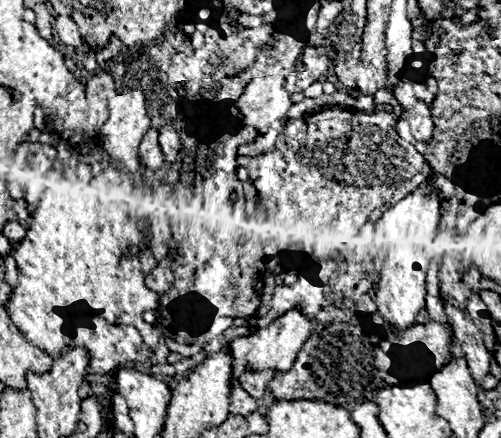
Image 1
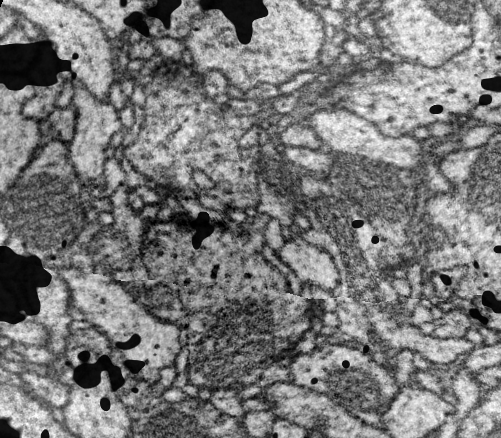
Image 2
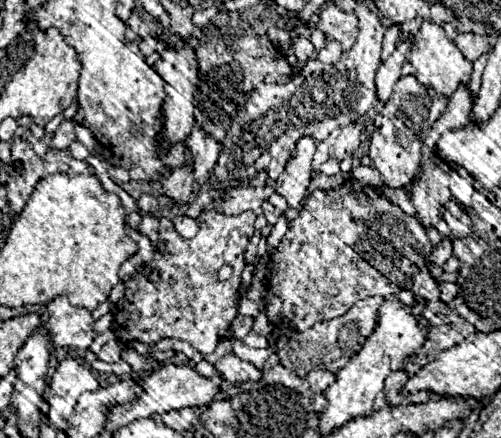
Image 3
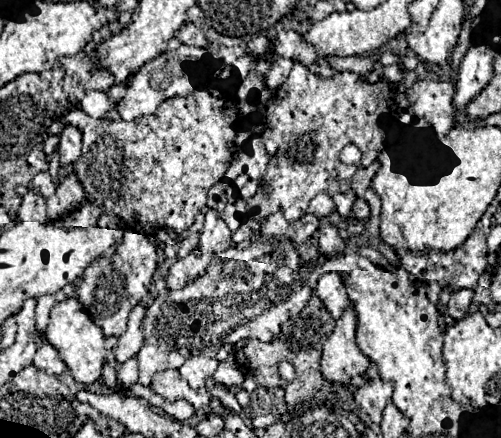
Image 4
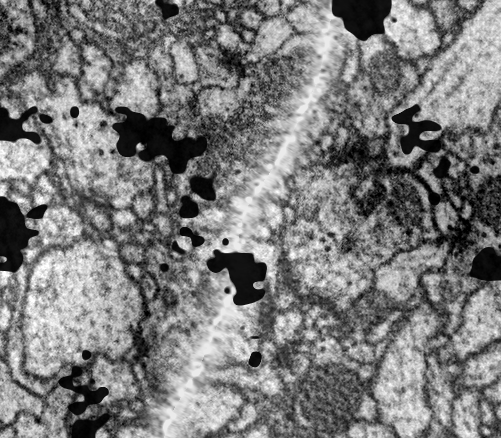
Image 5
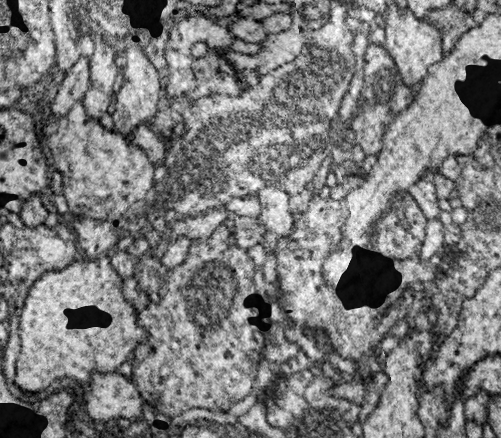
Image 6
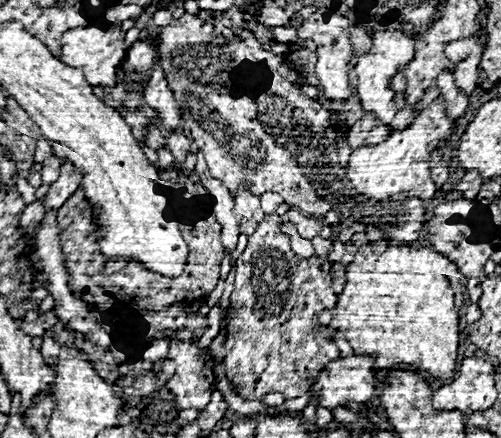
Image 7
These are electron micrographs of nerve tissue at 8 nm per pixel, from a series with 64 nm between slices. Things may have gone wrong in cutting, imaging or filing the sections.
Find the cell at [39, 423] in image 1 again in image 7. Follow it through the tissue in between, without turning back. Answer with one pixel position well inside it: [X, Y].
[437, 435]

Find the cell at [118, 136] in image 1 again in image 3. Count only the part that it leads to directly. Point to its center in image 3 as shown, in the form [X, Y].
[178, 69]

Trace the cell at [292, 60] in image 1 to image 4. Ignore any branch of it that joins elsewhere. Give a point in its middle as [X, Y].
[180, 273]

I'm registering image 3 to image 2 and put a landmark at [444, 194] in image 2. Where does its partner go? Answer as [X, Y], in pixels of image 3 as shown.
[210, 26]

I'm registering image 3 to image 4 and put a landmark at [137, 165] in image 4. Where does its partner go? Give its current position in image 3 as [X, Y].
[366, 254]

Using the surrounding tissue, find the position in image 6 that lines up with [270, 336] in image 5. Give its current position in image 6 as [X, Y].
[263, 369]

